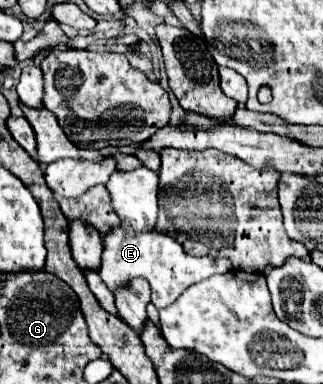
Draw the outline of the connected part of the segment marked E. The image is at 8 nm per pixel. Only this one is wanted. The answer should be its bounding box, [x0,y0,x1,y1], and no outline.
[98,166,232,308]

